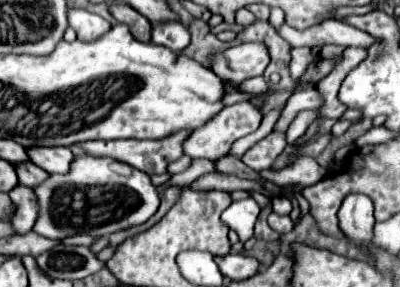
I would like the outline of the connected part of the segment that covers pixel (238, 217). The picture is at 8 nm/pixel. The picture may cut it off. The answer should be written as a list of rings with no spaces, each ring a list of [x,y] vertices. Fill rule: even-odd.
[[[243,199],[234,201],[224,213],[222,213],[222,221],[234,229],[240,237],[240,241],[245,243],[252,237],[254,233],[254,223],[258,219],[260,207],[254,199]]]

